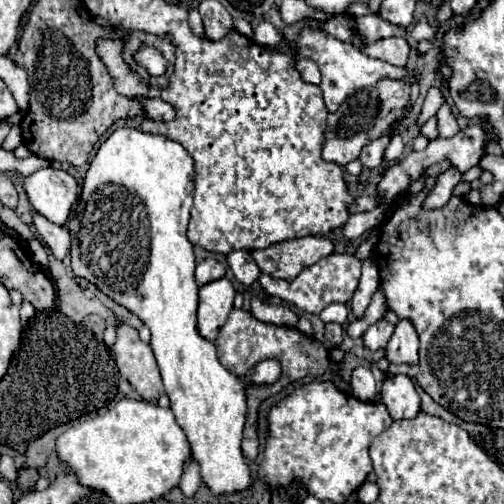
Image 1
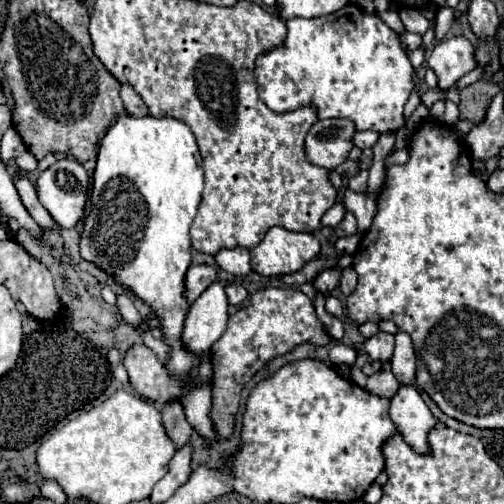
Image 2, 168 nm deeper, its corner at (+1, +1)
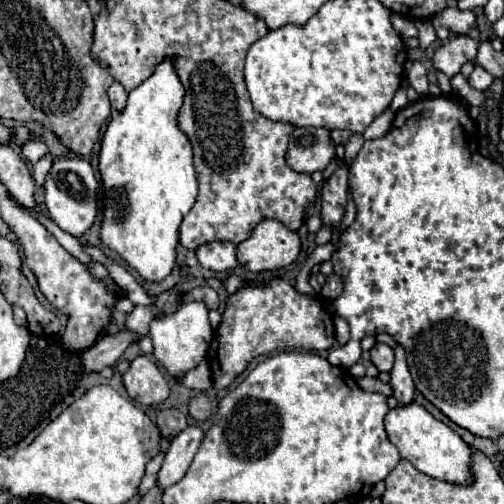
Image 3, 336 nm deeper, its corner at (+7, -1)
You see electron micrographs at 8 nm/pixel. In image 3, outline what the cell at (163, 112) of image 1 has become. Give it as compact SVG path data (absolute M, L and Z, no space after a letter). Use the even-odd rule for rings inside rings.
M115 82L107 90L107 94L109 94L109 100L111 100L111 108L115 108L115 110L123 110L125 108L125 104L127 104L127 90L119 82Z

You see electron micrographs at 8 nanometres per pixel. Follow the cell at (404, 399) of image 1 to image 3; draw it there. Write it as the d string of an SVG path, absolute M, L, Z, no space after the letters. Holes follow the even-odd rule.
M411 402L409 406L391 408L385 416L385 430L389 440L397 446L401 458L409 460L419 472L437 480L453 482L453 484L471 482L471 472L469 472L471 448L447 424L435 420L417 402Z

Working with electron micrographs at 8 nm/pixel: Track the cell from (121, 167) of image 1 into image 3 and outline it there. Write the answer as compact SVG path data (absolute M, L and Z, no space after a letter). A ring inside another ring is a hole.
M171 60L161 62L151 78L129 92L127 106L109 122L101 140L99 174L103 182L103 216L99 238L107 248L119 252L119 256L147 282L161 282L171 274L177 258L181 220L193 208L197 198L193 150L187 136L177 128L183 92L183 84L179 82Z

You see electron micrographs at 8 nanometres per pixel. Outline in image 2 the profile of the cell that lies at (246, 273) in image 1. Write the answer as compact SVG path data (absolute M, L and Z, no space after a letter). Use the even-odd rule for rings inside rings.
M223 248L215 254L215 262L221 270L237 276L245 276L251 272L249 250L247 248Z

